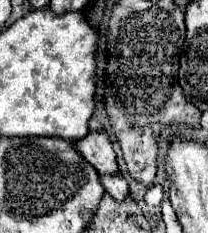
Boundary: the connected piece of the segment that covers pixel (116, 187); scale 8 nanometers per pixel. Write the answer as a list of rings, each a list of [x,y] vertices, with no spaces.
[[[115,173],[115,175],[99,175],[105,191],[115,199],[115,201],[123,201],[127,195],[129,195],[129,185],[127,181],[123,179],[121,173]]]

